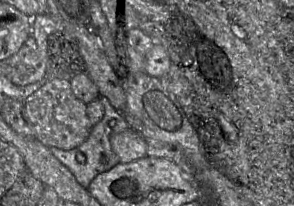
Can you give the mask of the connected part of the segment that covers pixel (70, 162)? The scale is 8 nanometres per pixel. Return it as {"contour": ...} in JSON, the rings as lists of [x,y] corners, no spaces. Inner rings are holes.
{"contour":[[[98,96],[103,105],[103,118],[92,126],[87,139],[78,147],[71,150],[61,150],[57,148],[48,148],[50,153],[61,162],[75,177],[76,181],[85,189],[91,181],[100,173],[110,170],[117,164],[120,164],[117,155],[111,148],[110,138],[114,134],[121,133],[130,128],[123,114],[117,111],[107,98]]]}

